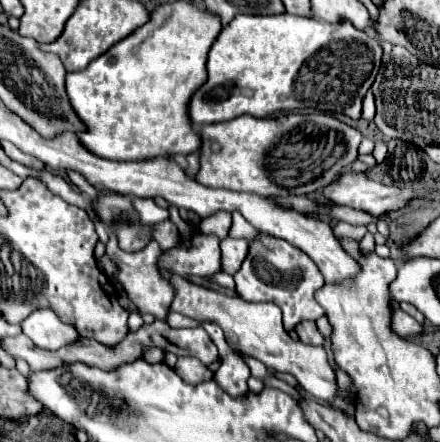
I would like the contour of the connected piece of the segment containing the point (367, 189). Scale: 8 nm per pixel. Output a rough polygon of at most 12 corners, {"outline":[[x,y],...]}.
{"outline":[[347,171],[323,189],[331,203],[375,217],[405,207],[409,187]]}

